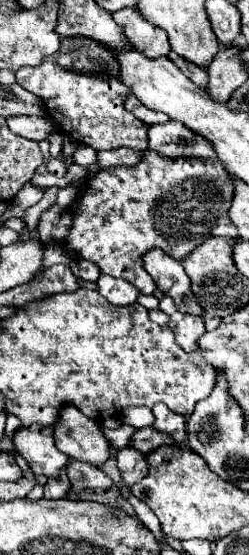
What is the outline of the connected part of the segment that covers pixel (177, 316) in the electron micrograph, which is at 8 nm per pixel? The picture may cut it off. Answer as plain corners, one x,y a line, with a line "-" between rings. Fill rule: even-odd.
163,297
159,301
161,311
165,311
171,321
169,321
169,329
175,333
175,341
181,349
185,351
195,351
195,341
205,333
205,325
201,317
193,317
193,315
183,315
175,309
171,297

